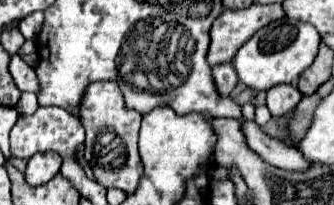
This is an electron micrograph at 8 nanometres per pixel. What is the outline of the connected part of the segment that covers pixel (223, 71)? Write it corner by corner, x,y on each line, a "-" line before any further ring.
231,62
221,64
221,66
213,66
213,80
215,80
215,88
219,92
221,98
227,98
229,92
235,88
237,84
237,74

